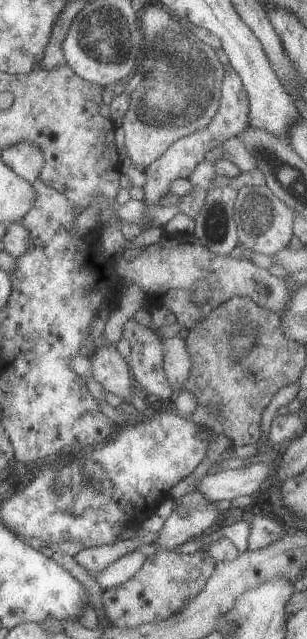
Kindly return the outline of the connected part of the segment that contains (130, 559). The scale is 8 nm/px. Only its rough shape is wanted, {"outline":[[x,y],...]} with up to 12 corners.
{"outline":[[129,552],[95,574],[101,590],[123,584],[145,557]]}

